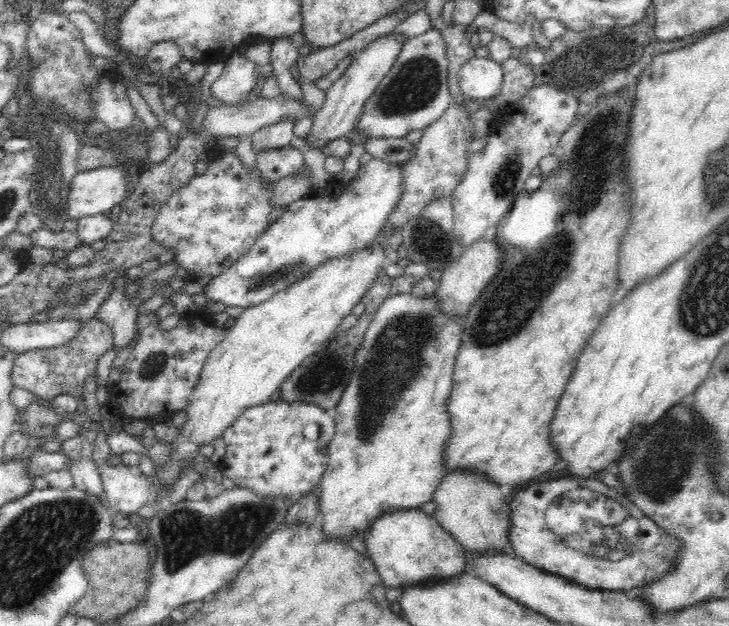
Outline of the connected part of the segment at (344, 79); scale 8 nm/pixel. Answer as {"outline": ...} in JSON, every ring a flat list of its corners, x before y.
{"outline":[[389,32,384,36,379,36,347,60,342,74,325,92,326,100,323,108,315,112,310,134,305,138,308,147,322,150,321,146,327,140,349,136,352,126,360,116,364,103,369,96,372,96,373,92,376,92,382,78,388,74,390,68,394,66,394,62,398,60,404,42,406,39,402,33]]}

